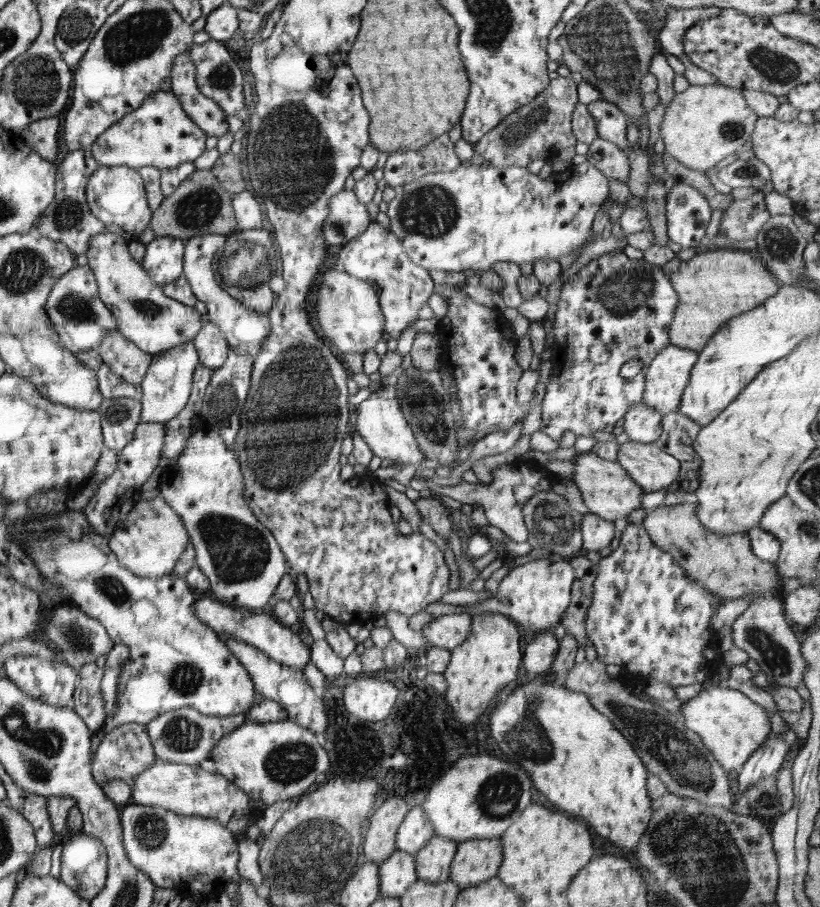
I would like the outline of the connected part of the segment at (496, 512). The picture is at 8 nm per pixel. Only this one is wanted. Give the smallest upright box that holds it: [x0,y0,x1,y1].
[419,459,561,542]

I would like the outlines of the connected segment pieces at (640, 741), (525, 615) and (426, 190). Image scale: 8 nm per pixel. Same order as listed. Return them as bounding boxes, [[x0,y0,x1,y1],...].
[[563,660,735,810],[478,559,574,630],[387,160,610,272]]

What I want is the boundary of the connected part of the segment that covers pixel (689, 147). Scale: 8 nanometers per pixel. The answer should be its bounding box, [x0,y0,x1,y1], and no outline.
[660,85,759,173]

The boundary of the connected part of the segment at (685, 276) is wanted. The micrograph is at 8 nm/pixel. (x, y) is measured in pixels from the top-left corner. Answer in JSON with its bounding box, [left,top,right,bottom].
[669,248,780,353]

